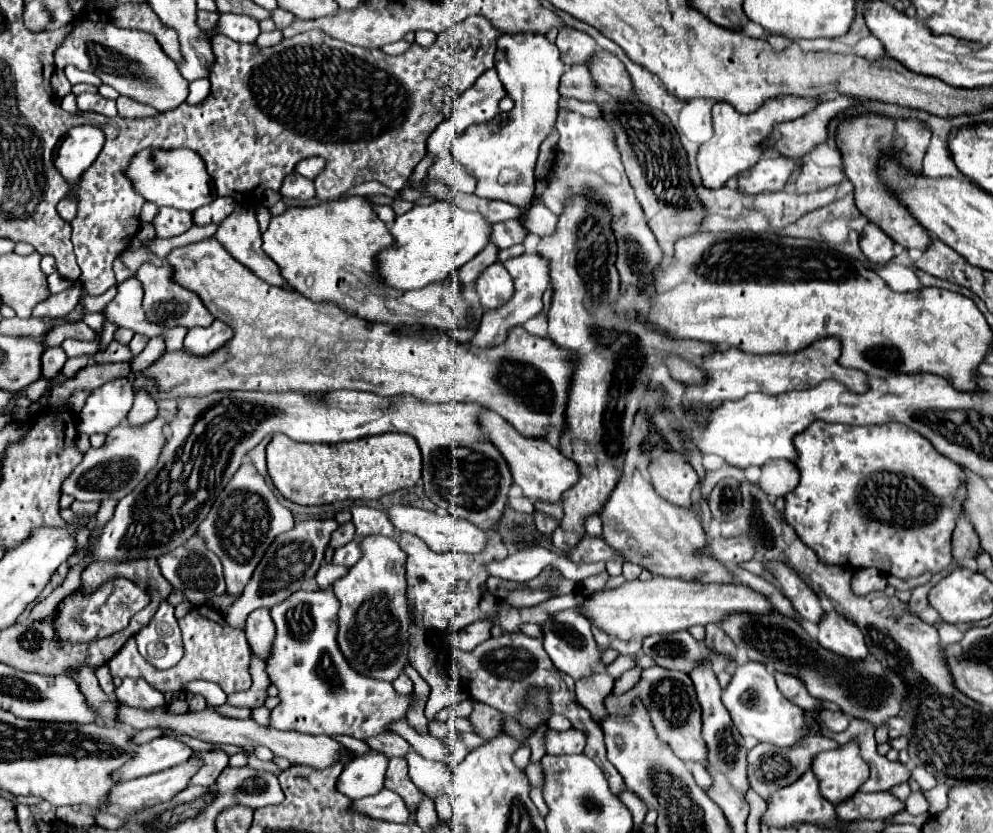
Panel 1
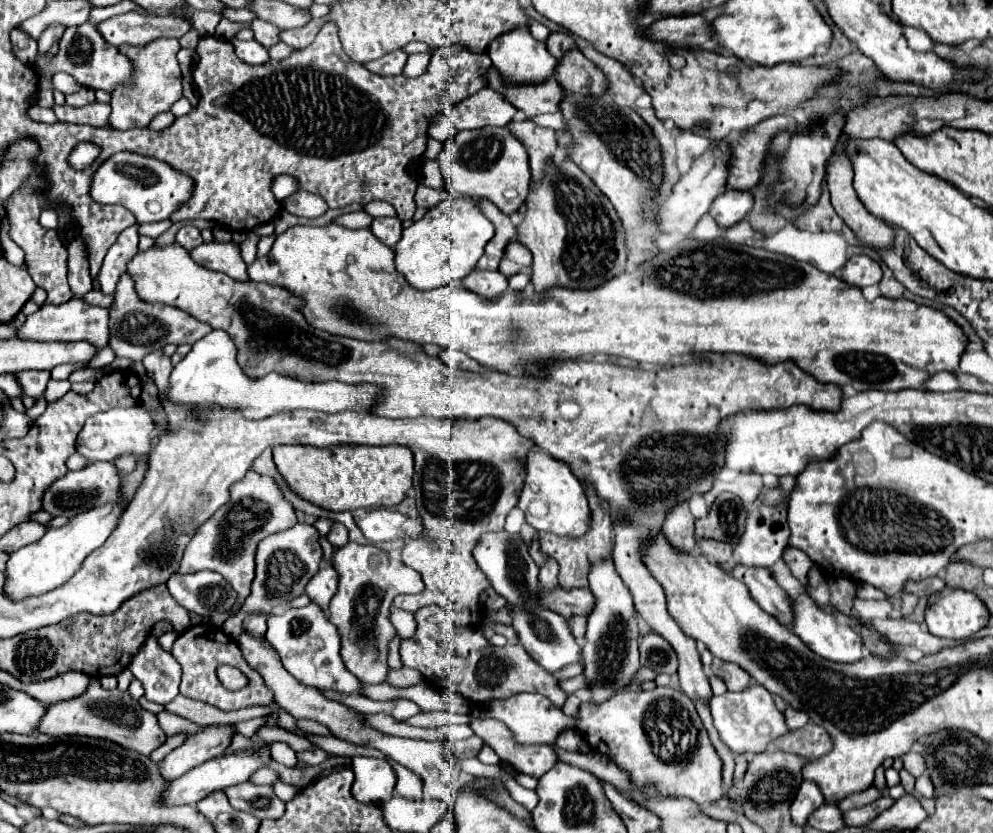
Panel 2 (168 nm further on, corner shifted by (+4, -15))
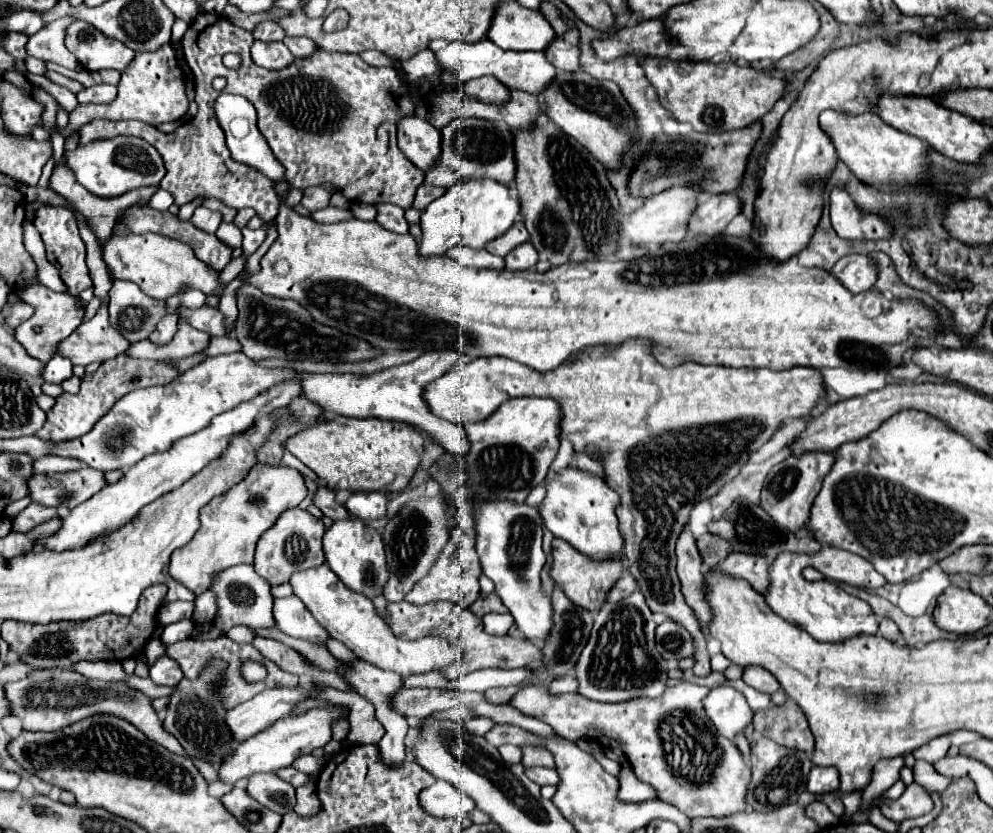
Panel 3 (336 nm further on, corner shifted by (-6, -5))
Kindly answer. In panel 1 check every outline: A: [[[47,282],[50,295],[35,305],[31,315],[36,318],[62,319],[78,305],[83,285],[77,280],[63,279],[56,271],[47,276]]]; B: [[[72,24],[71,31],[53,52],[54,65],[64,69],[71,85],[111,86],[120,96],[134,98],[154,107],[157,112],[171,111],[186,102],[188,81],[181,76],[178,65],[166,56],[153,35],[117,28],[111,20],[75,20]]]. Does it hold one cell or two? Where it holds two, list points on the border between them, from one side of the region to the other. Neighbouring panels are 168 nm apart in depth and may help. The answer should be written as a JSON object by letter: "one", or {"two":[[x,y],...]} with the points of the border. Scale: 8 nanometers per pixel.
{"A":{"two":[[78,283],[55,294],[50,294]]},"B":{"two":[[63,68],[68,64],[72,64],[92,73],[102,83]]}}

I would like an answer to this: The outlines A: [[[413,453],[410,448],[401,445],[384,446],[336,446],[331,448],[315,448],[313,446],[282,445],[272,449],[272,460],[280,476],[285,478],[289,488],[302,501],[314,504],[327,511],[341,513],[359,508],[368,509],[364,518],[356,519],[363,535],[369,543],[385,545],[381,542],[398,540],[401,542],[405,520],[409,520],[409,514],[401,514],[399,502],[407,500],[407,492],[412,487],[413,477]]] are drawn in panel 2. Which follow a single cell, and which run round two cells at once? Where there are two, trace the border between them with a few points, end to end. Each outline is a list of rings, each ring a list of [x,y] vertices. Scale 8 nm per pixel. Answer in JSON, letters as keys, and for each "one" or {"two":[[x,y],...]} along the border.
{"A":{"two":[[398,508],[382,506],[368,509]]}}

